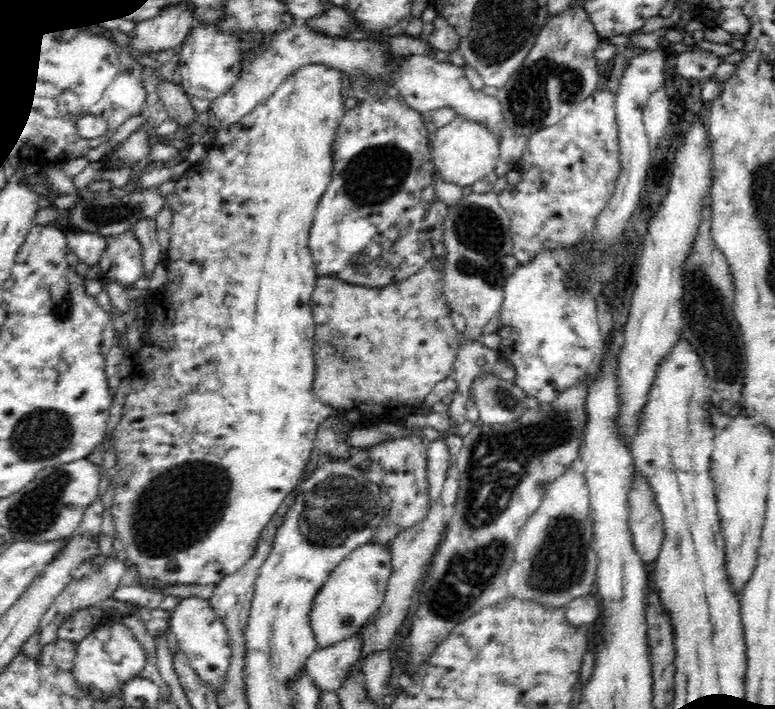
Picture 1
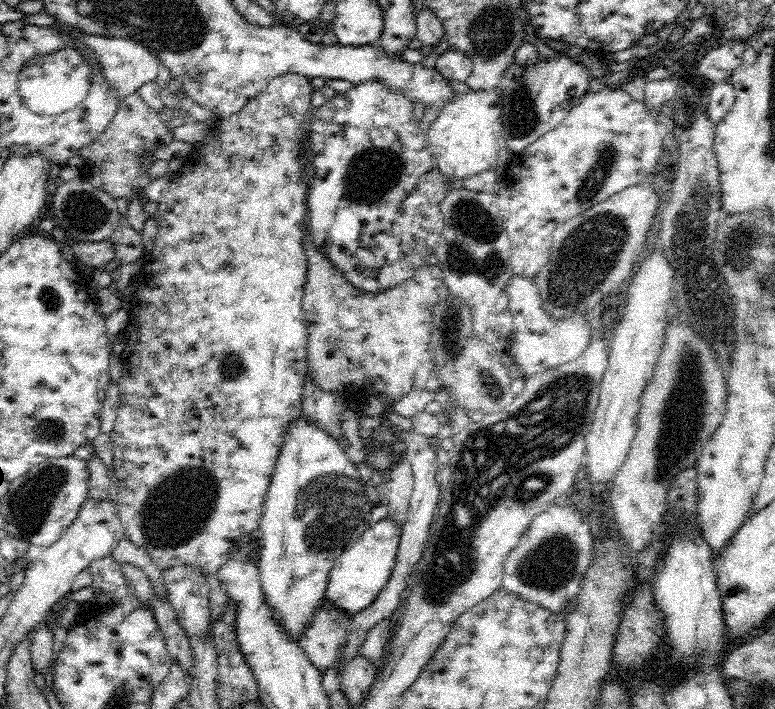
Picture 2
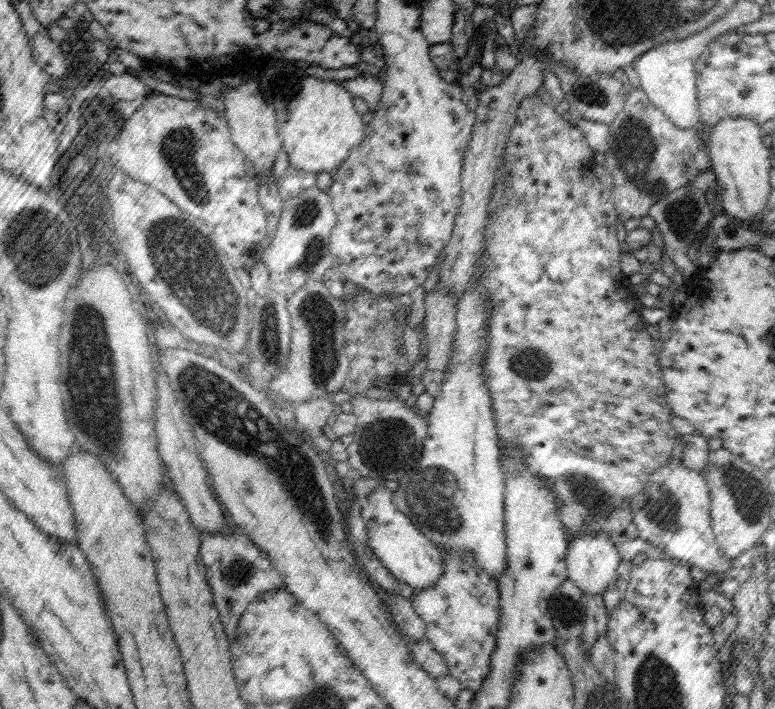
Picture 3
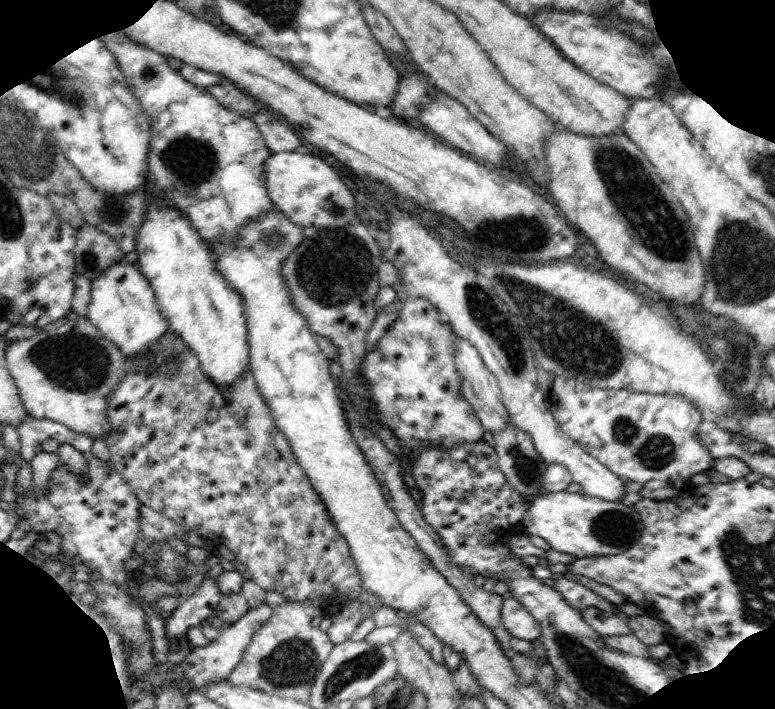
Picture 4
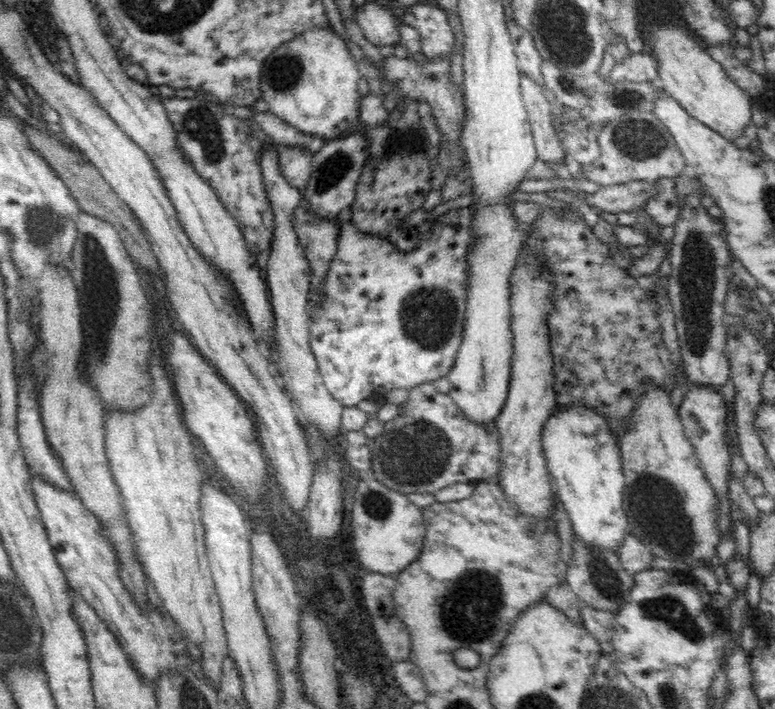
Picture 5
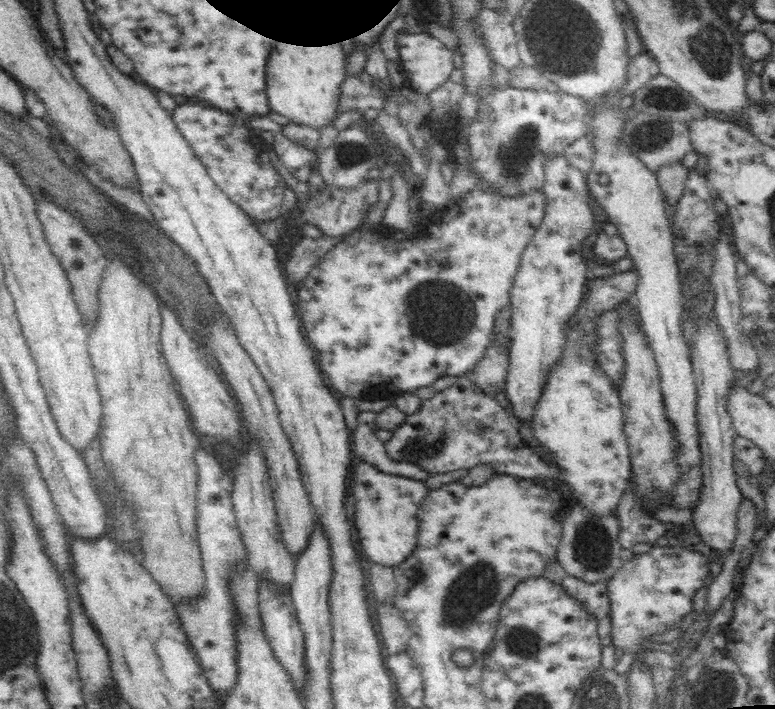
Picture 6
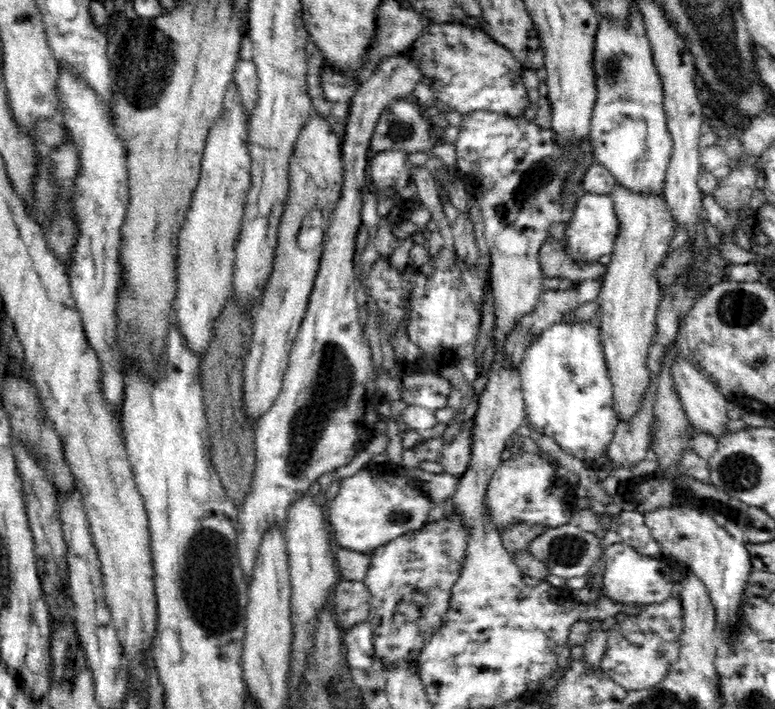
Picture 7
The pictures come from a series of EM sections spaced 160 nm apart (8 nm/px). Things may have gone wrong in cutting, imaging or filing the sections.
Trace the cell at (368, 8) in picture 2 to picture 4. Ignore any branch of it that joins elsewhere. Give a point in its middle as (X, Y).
(520, 624)

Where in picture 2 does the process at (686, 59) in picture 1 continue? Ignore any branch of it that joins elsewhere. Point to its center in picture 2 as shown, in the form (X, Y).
(717, 65)

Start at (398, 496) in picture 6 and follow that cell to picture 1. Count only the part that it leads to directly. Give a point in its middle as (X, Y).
(353, 590)

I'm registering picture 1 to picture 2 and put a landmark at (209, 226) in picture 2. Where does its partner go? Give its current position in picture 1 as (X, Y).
(213, 226)

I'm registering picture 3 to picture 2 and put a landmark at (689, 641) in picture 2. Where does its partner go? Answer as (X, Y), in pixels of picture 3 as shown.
(99, 650)

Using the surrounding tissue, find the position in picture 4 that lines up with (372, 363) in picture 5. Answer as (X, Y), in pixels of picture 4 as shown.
(405, 349)

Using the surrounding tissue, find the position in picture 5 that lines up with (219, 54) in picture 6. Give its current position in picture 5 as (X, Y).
(225, 50)

